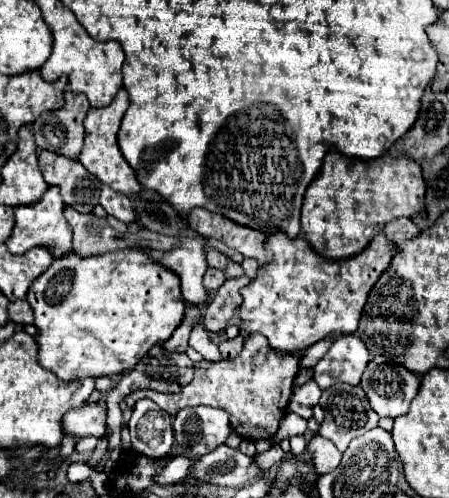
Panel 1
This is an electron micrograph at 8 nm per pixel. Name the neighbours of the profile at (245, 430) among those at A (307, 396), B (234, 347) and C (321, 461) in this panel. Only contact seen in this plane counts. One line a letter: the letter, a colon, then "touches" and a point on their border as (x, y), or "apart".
A: touches (288, 400)
B: touches (238, 354)
C: apart

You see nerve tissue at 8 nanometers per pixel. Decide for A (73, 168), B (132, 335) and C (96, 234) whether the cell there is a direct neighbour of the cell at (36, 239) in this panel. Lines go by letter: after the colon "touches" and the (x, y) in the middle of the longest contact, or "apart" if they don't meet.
A: touches (59, 192)
B: touches (63, 255)
C: touches (69, 228)

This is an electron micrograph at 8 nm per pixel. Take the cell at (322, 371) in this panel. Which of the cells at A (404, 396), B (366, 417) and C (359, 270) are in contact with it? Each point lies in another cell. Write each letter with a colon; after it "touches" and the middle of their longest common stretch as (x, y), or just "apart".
A: touches (365, 369)
B: touches (340, 382)
C: touches (345, 334)

